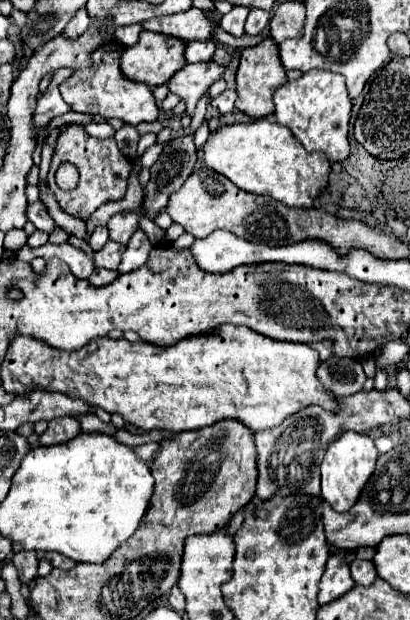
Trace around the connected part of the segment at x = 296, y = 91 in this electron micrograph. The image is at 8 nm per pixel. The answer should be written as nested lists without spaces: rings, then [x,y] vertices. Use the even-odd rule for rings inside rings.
[[[312,69],[304,73],[298,81],[286,81],[274,93],[276,119],[280,125],[288,127],[294,137],[304,145],[306,151],[322,151],[330,161],[344,161],[350,153],[348,147],[348,121],[352,103],[348,99],[346,83],[342,75],[332,71]]]

